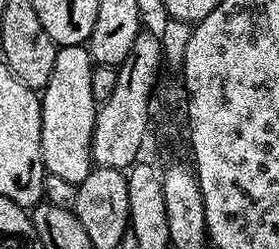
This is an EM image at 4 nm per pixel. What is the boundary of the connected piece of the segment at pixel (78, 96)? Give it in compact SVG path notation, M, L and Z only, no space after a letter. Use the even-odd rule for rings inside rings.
M84 44L57 47L50 82L39 93L42 110L42 162L47 174L58 174L66 182L81 184L92 172L92 135L98 102L90 86L94 67Z

